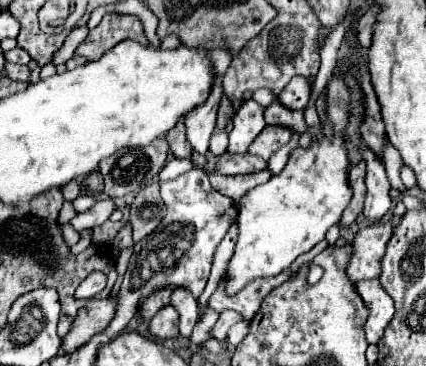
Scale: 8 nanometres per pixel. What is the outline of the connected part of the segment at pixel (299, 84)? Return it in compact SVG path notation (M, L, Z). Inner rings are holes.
M293 78L285 90L279 94L279 102L291 110L303 110L307 106L307 100L309 100L309 94L311 94L311 86L307 82L307 78Z

